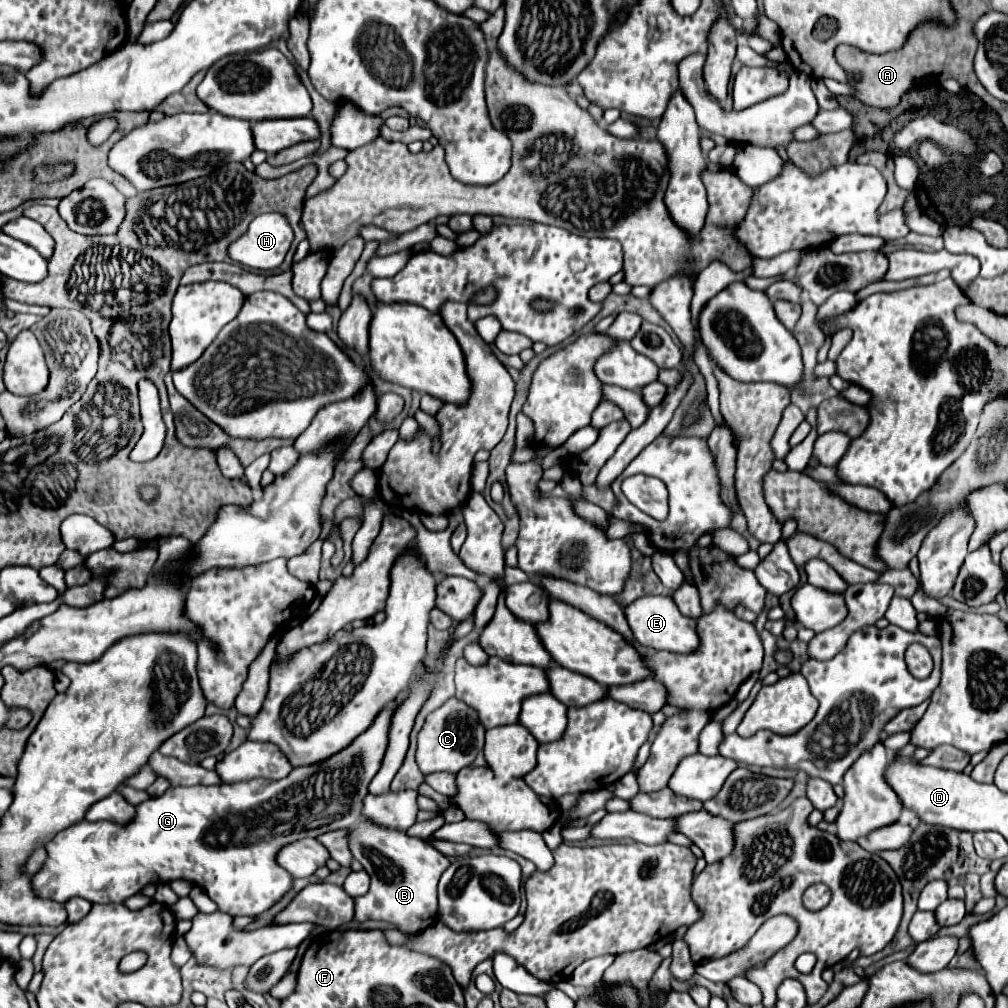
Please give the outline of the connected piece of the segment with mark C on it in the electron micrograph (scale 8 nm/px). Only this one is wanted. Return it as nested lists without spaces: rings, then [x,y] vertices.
[[[450,698],[444,706],[434,710],[418,734],[418,752],[416,762],[424,776],[434,772],[458,772],[466,766],[470,766],[476,758],[476,754],[484,748],[484,730],[478,722],[474,710],[470,710],[464,702],[458,702],[456,698]]]

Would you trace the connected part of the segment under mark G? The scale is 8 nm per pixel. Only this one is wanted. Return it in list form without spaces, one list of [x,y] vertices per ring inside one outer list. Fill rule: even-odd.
[[[390,704],[382,710],[374,726],[370,726],[366,734],[360,734],[342,754],[330,758],[330,762],[292,770],[278,782],[254,778],[250,782],[222,786],[172,786],[162,796],[138,804],[136,816],[128,824],[82,820],[62,830],[62,834],[56,834],[46,844],[48,858],[40,872],[32,876],[34,890],[56,902],[68,902],[80,896],[90,904],[124,904],[126,898],[138,894],[148,884],[168,884],[184,878],[206,890],[210,900],[218,904],[218,910],[230,916],[256,916],[270,910],[294,886],[292,874],[276,860],[278,852],[296,840],[318,838],[332,830],[350,828],[362,818],[362,798],[368,794],[368,784],[382,762],[394,706],[396,704]]]

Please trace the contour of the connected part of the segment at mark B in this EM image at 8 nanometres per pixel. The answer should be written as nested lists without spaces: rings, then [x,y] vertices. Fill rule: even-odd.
[[[362,820],[350,830],[350,850],[372,878],[370,890],[354,898],[356,920],[384,920],[400,932],[420,934],[438,920],[438,880],[450,866],[450,860],[420,838],[410,838],[406,832],[384,830]]]

